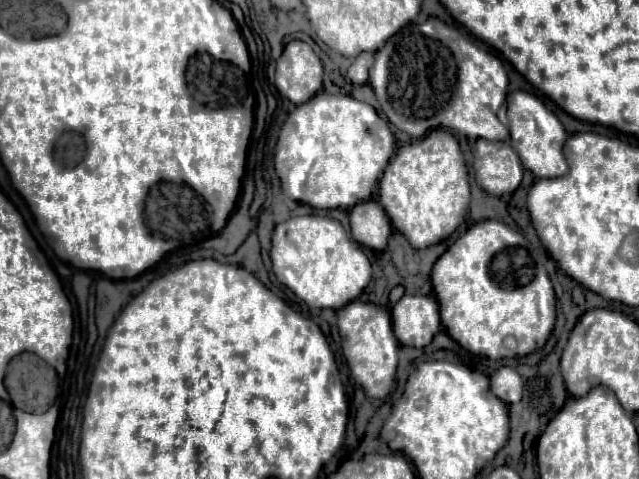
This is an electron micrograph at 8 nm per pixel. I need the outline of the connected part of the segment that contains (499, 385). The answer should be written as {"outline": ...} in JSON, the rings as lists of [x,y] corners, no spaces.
{"outline":[[[504,366],[500,368],[498,372],[492,374],[490,378],[490,390],[496,398],[500,398],[502,402],[506,404],[512,404],[512,402],[520,402],[522,398],[522,376],[510,368],[510,366]]]}

